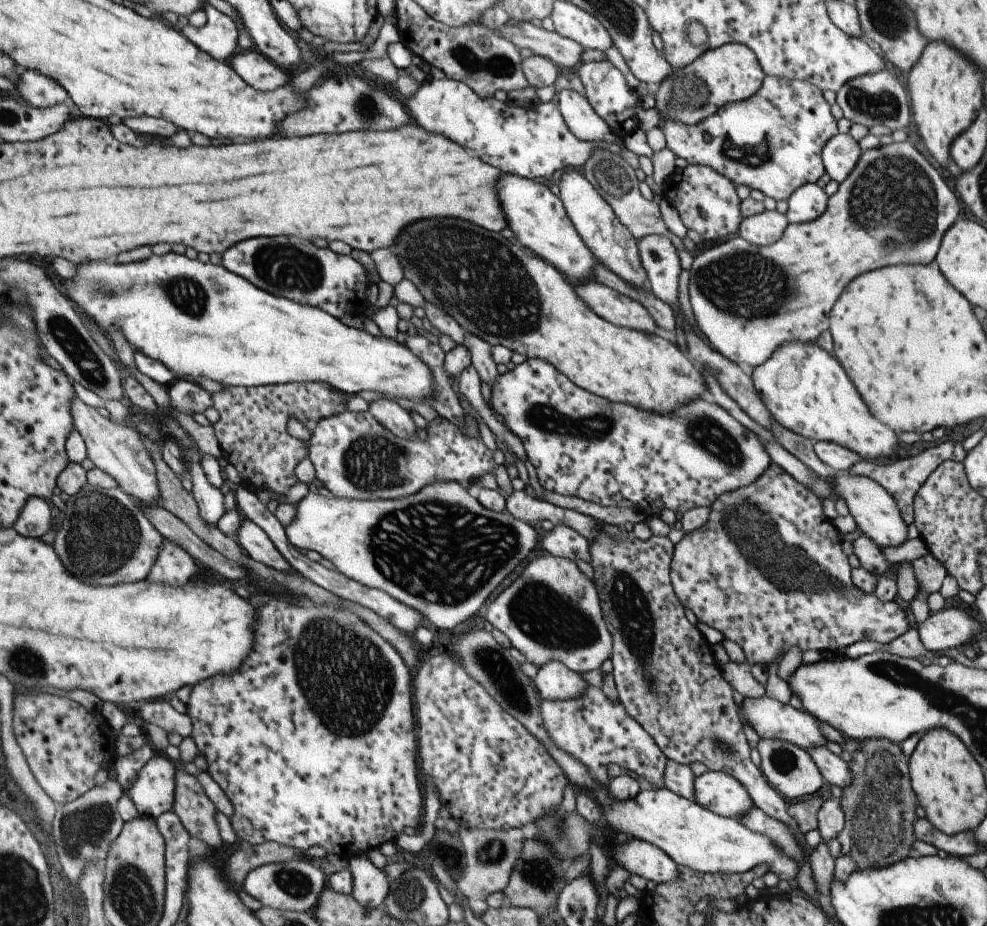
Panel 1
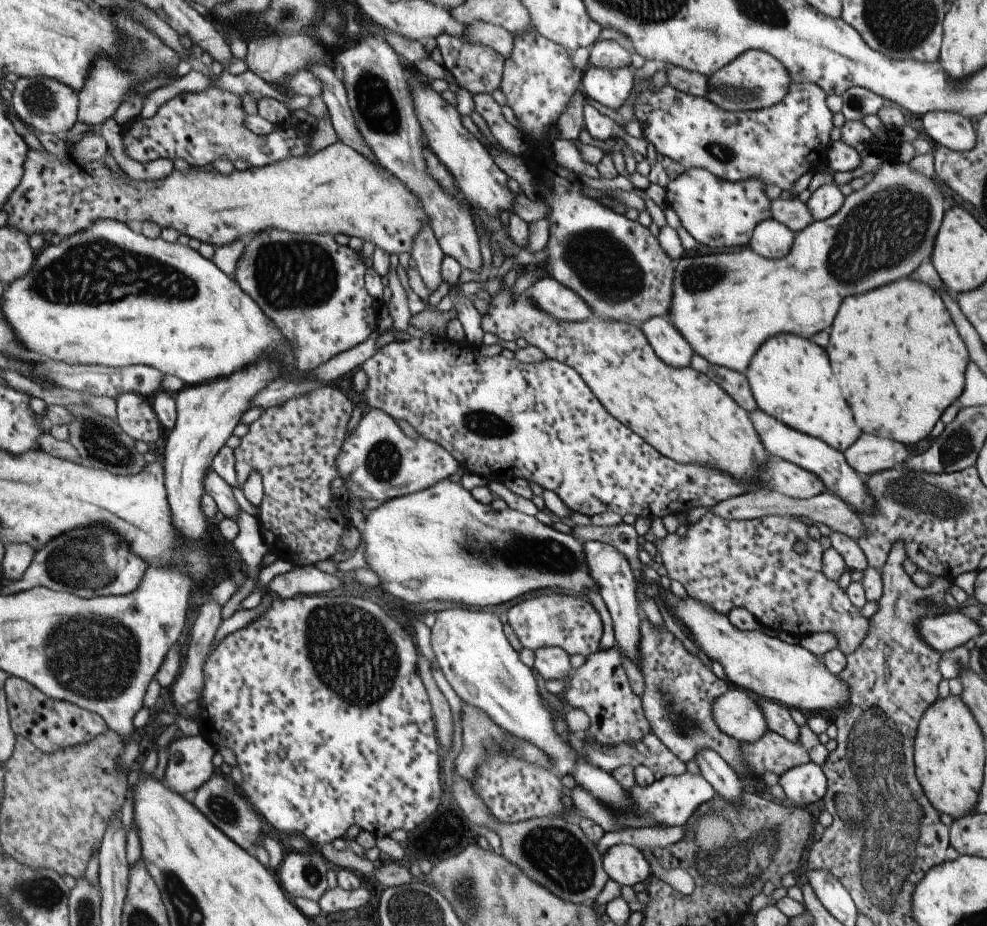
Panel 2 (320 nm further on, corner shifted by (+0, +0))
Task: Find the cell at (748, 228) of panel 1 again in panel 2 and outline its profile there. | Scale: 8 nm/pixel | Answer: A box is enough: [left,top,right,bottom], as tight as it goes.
[747,219,795,258]

